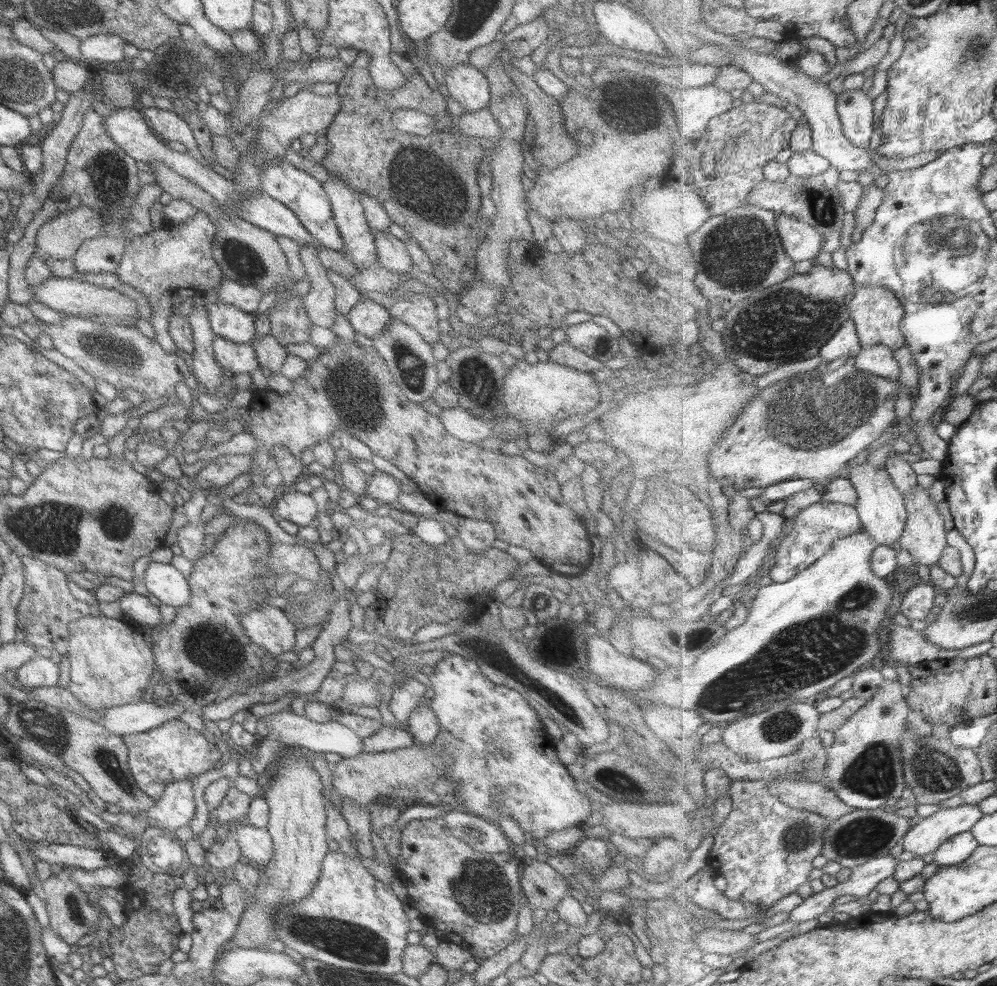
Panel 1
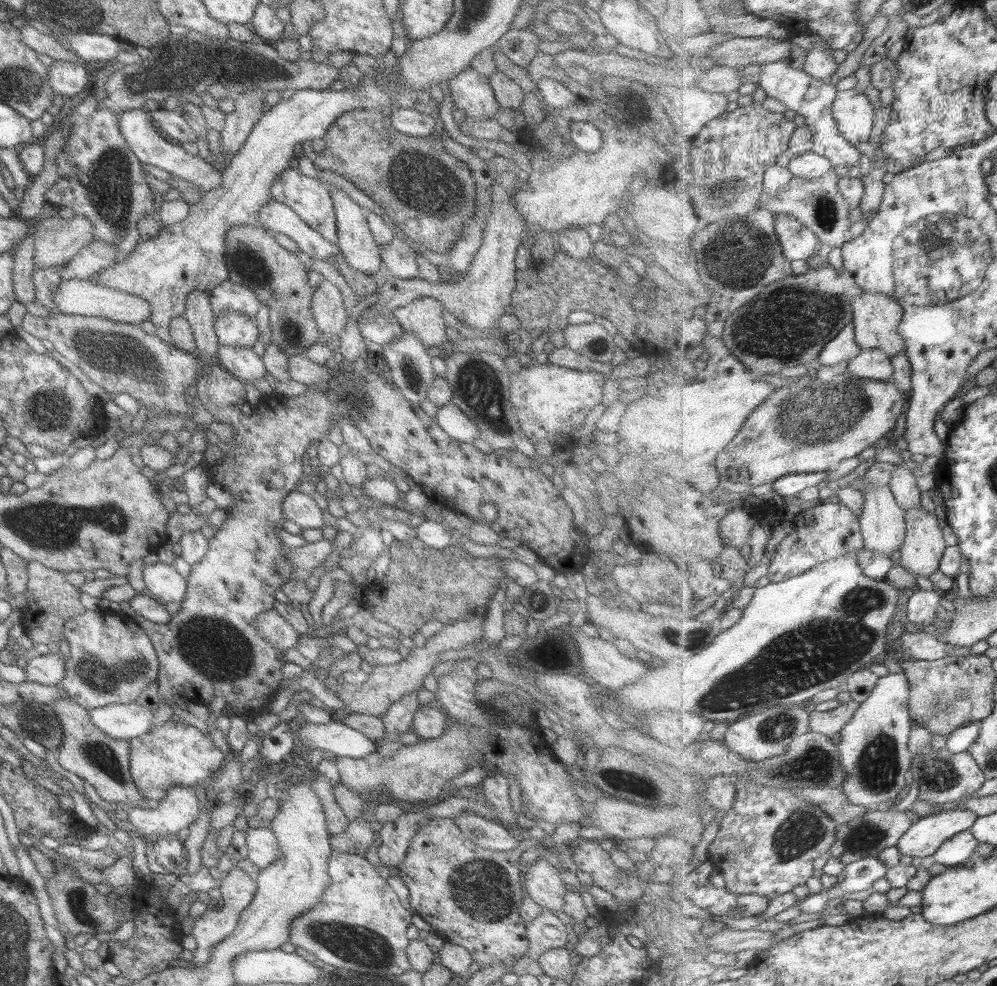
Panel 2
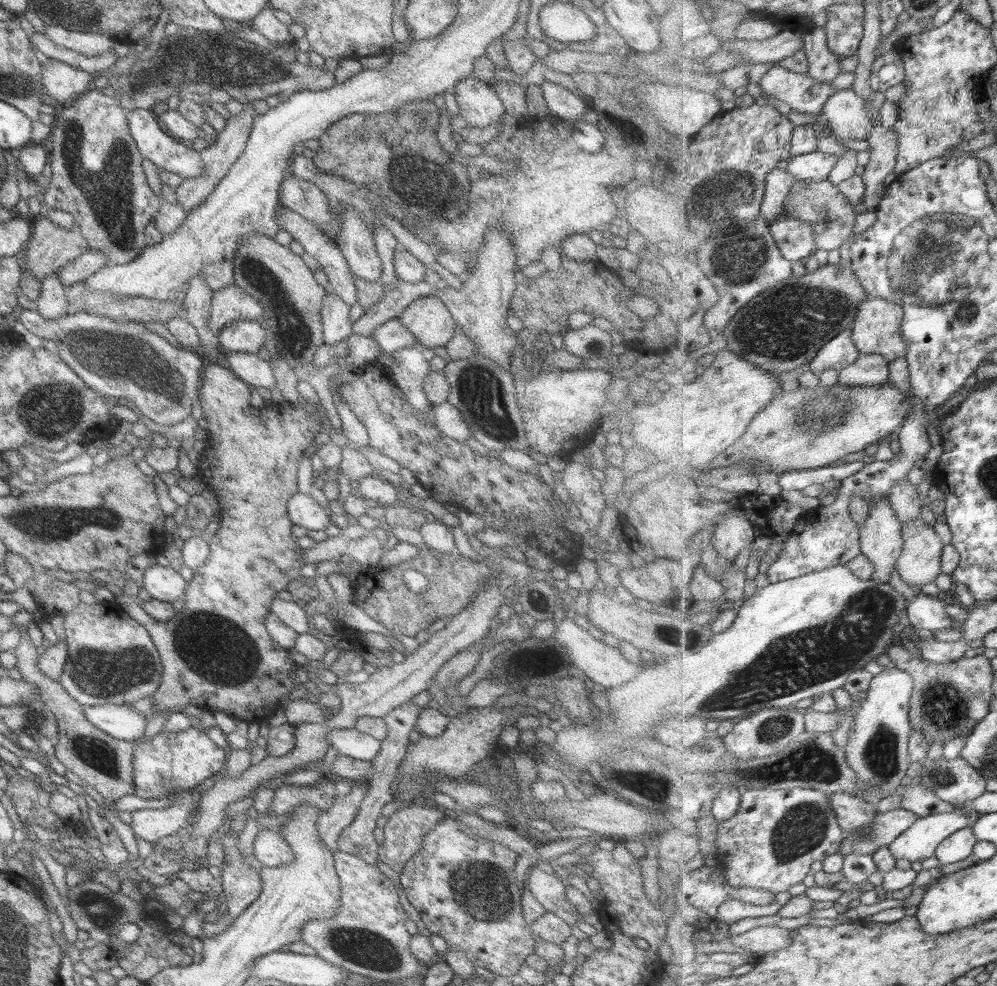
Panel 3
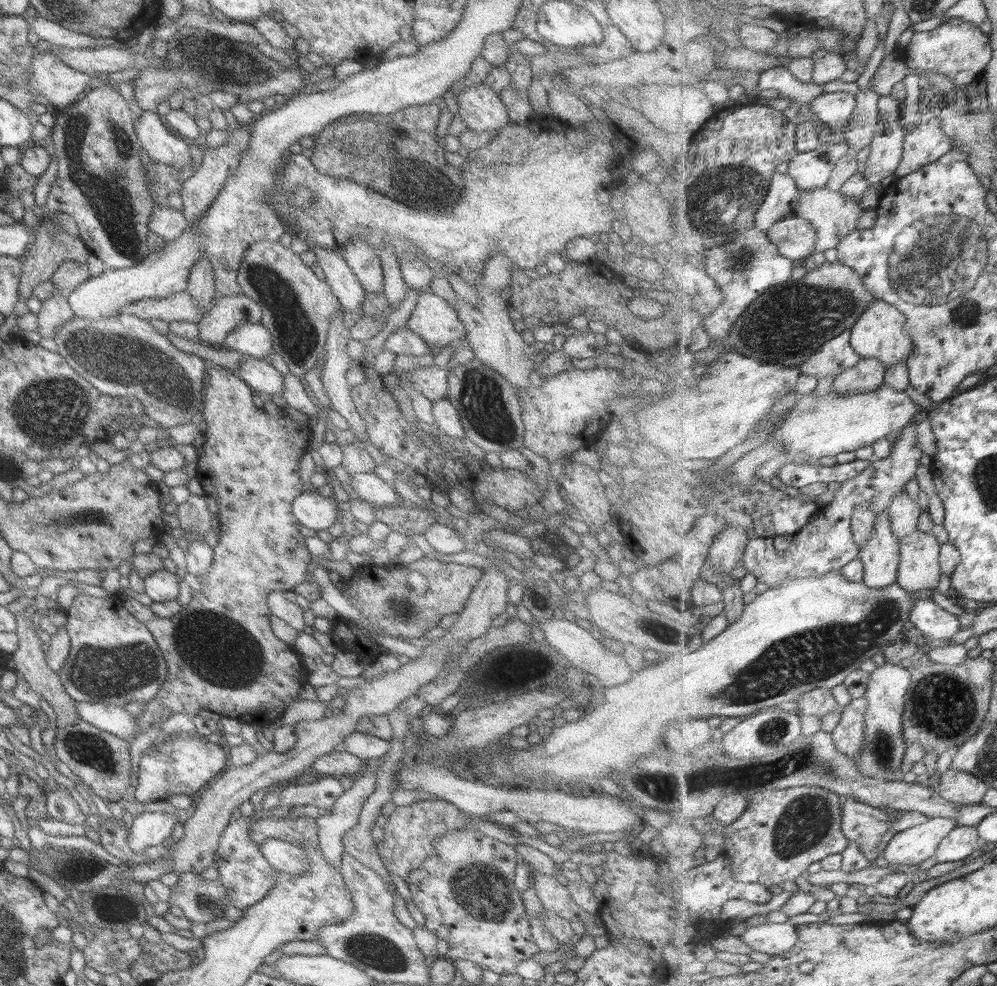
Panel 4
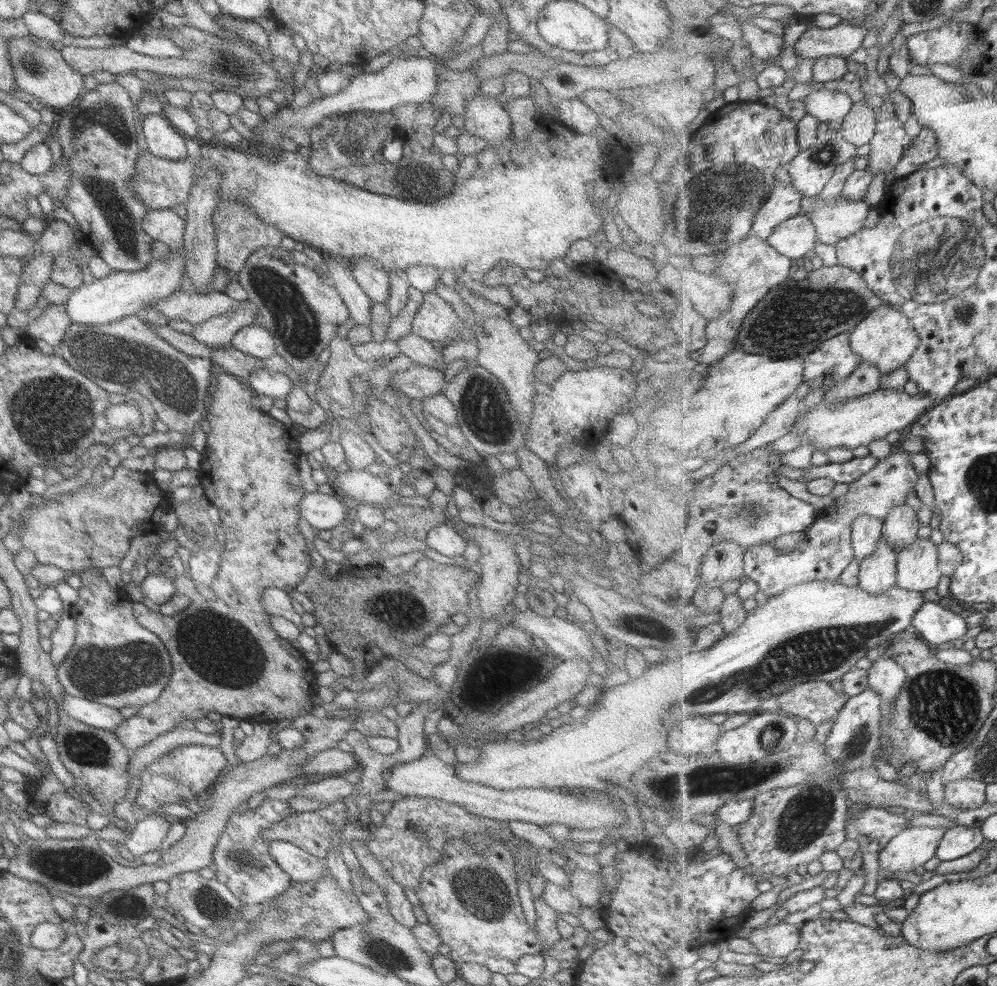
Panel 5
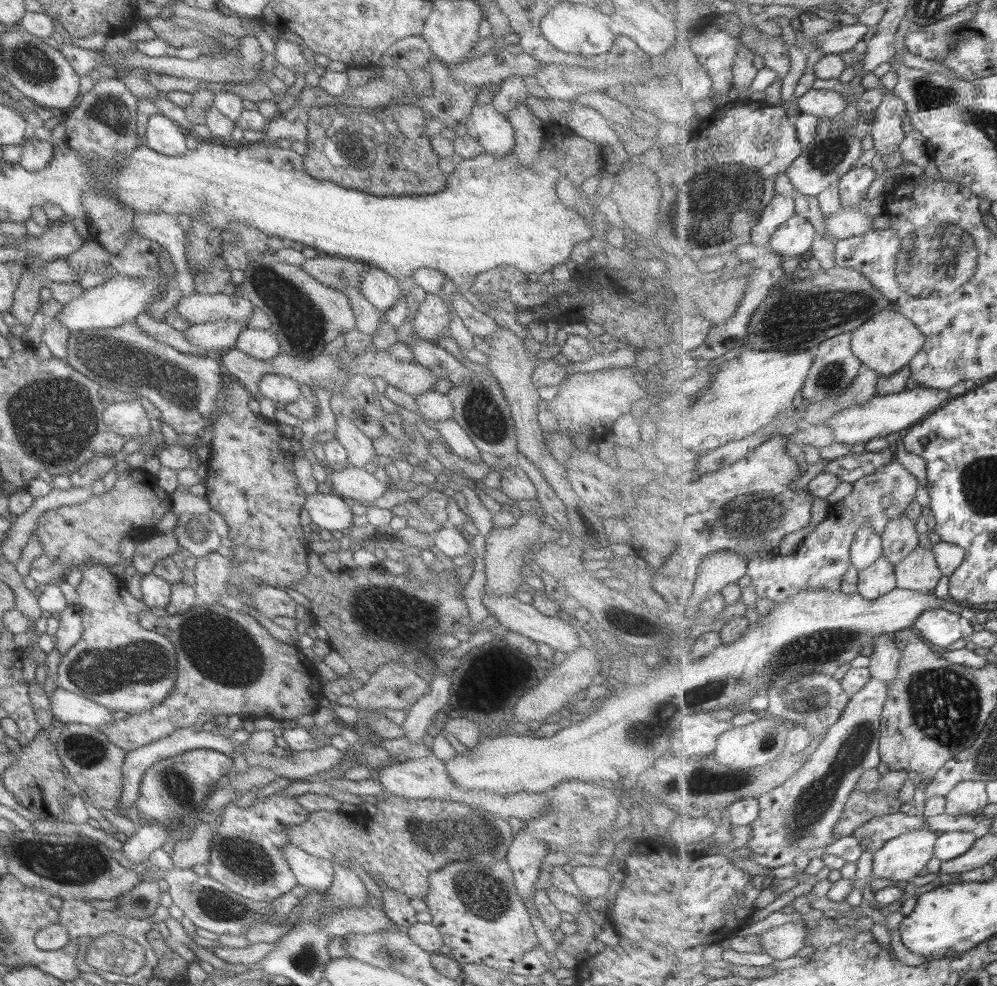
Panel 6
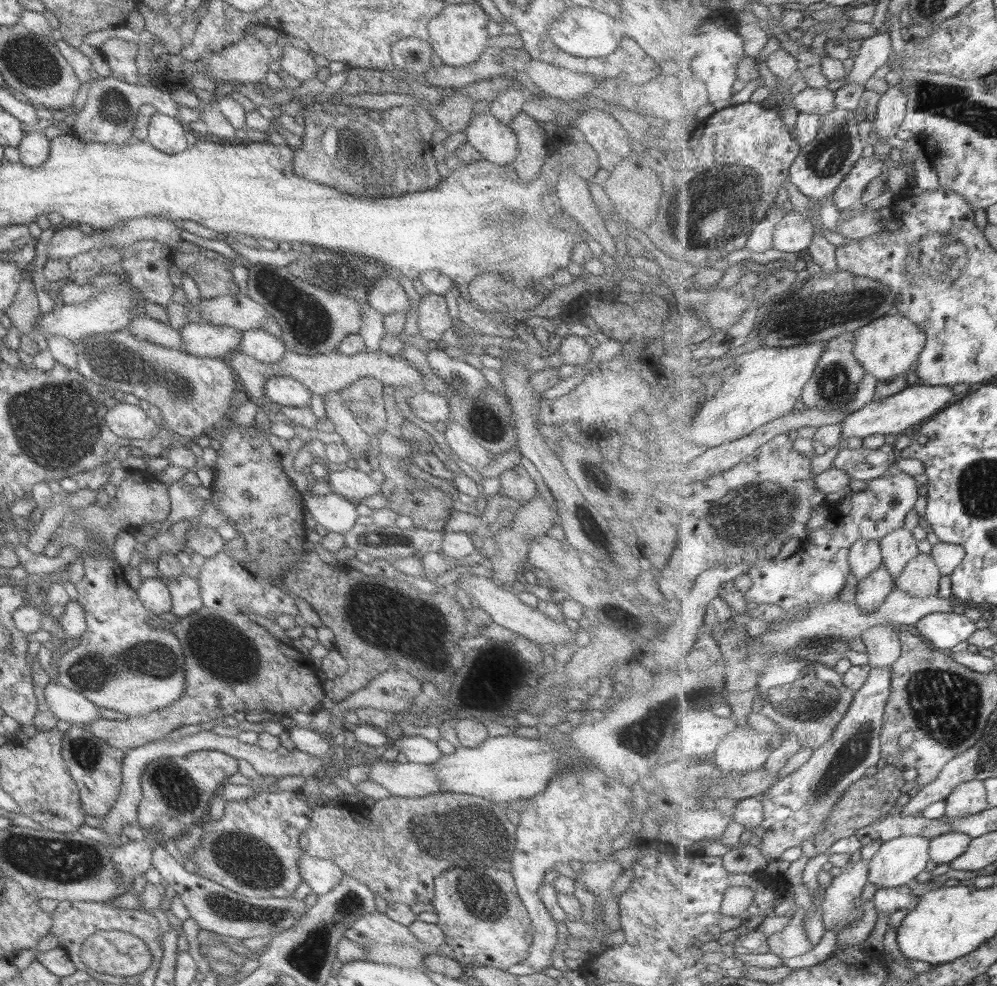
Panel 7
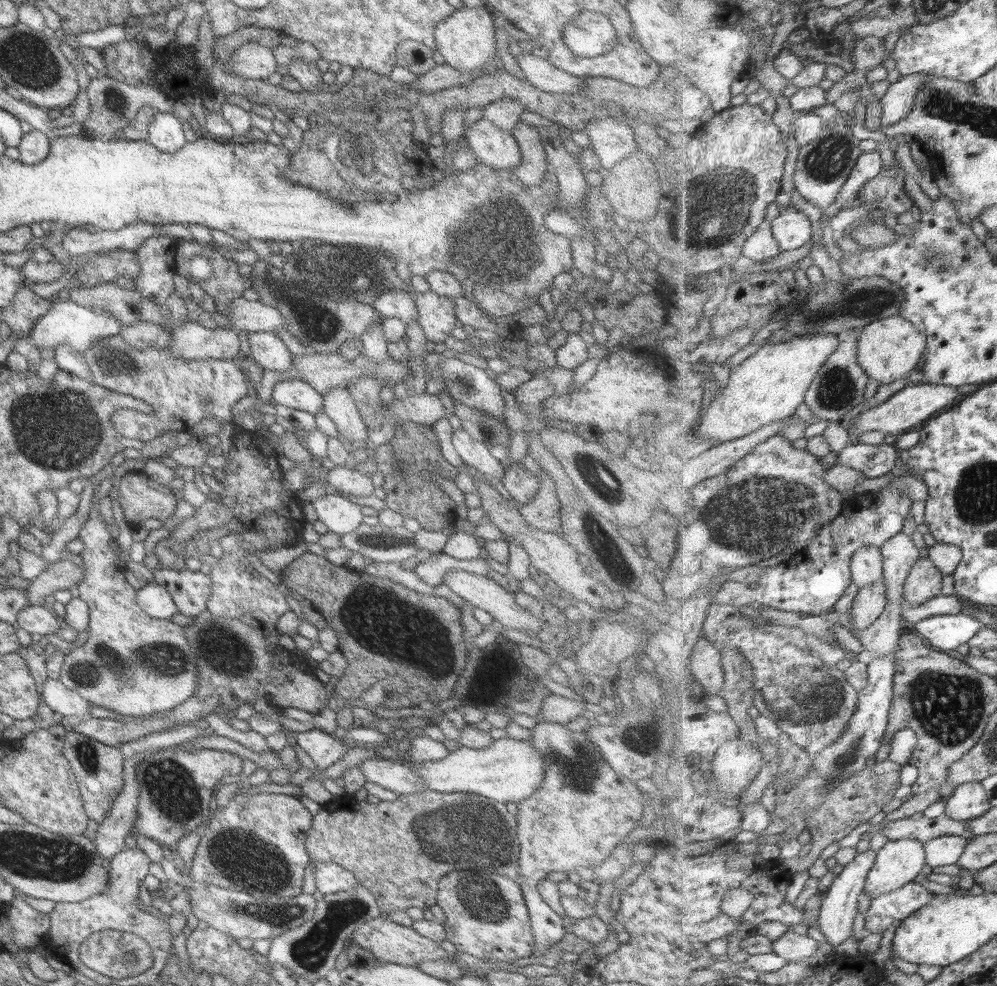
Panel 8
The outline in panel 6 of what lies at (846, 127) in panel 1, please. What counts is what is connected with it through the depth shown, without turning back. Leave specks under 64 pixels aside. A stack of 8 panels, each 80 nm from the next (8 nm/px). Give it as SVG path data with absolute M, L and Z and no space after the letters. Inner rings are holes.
M815 88L795 100L800 112L814 114L814 116L819 116L820 120L839 116L838 114L841 114L848 105L841 93Z

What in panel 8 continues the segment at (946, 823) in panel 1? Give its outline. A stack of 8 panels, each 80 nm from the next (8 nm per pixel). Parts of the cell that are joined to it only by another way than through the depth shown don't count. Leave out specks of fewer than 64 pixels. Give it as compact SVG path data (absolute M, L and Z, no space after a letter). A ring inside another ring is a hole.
M915 839L888 841L877 852L875 867L867 878L864 892L873 898L895 892L910 884L927 865L925 843Z

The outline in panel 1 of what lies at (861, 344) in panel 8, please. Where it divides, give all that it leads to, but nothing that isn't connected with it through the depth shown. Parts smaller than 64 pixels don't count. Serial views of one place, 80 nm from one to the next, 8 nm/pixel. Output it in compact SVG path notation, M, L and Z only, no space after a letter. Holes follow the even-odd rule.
M856 284L854 293L848 294L846 300L851 312L851 319L855 322L861 340L862 349L883 344L889 346L891 352L895 352L906 346L902 322L906 319L907 311L904 303L892 290L886 286Z

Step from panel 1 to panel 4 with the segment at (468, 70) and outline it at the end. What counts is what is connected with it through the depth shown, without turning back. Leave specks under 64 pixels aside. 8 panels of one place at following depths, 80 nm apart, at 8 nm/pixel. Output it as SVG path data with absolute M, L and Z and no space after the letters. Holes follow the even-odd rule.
M482 83L460 90L456 96L456 104L457 113L467 131L491 132L494 136L510 123L506 108L498 95Z

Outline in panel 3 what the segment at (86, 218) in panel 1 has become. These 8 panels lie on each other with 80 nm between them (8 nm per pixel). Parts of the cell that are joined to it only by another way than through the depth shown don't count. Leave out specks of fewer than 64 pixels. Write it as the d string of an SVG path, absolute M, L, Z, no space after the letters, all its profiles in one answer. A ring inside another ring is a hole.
M43 214L36 219L31 220L29 227L29 236L27 238L26 248L21 252L22 266L35 280L39 281L63 266L69 260L79 254L83 254L88 249L85 239L80 233L76 223L71 229L64 229L53 224Z

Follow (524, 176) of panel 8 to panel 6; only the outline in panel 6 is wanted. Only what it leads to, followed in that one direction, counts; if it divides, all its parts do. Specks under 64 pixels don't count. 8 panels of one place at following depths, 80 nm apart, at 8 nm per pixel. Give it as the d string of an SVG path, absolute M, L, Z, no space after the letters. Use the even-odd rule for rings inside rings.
M524 102L508 112L506 119L513 130L514 147L511 153L521 166L528 166L541 150L542 122L529 112Z

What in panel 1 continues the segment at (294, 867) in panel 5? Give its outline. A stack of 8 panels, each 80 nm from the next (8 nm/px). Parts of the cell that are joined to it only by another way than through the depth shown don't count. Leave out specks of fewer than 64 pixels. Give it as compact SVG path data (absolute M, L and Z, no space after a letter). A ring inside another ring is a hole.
M234 824L227 836L233 836L241 855L245 856L251 865L264 868L272 855L272 843L264 828L251 828L248 825Z

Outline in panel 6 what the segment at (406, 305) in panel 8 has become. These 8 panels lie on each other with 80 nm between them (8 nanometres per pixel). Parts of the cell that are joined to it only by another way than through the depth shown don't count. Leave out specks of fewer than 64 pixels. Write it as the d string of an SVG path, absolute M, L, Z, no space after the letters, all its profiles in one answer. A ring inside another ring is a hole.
M368 267L359 277L361 296L381 313L389 310L402 298L402 289L404 287L400 287L400 282L377 267Z

